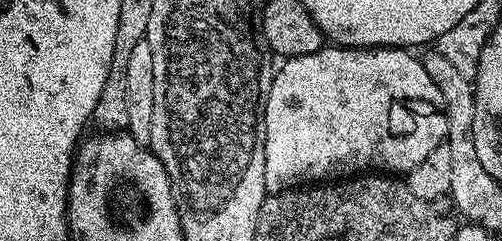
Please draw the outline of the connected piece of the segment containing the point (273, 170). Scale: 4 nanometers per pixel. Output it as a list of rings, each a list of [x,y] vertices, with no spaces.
[[[326,44],[319,52],[311,52],[311,56],[295,56],[284,59],[276,67],[271,80],[271,92],[267,92],[265,105],[265,181],[266,195],[279,194],[283,190],[294,189],[304,178],[316,177],[327,172],[353,170],[353,167],[368,166],[370,170],[386,172],[395,176],[408,175],[415,164],[419,164],[427,156],[431,148],[442,145],[447,136],[447,112],[443,104],[443,96],[431,76],[427,76],[427,68],[423,68],[421,58],[405,48],[346,48],[336,44]]]

